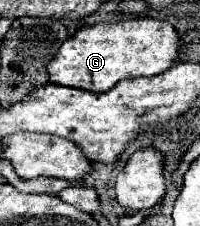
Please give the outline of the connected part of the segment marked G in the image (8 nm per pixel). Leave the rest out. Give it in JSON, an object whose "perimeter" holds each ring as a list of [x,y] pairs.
{"perimeter":[[[130,19],[130,21],[96,21],[80,27],[58,49],[56,57],[46,65],[50,83],[106,93],[122,79],[152,77],[176,65],[180,35],[168,21]]]}

